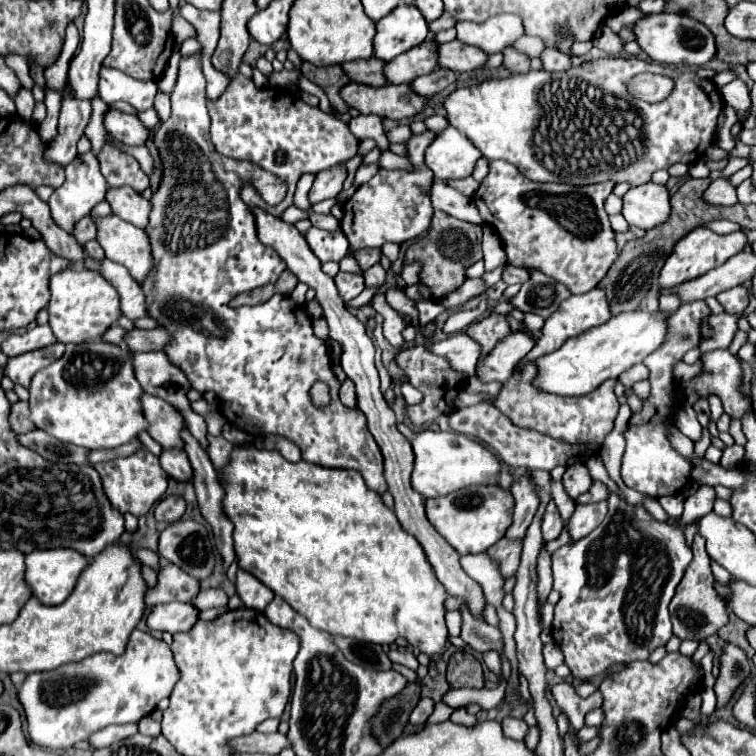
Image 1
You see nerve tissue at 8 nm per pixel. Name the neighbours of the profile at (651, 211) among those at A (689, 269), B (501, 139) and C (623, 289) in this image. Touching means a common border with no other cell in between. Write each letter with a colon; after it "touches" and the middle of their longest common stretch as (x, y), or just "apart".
A: apart
B: touches (641, 183)
C: touches (666, 219)

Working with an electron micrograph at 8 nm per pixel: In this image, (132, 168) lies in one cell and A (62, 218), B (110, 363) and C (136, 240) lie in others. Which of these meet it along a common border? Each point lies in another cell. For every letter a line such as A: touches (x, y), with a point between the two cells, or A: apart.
A: touches (101, 172)
B: apart
C: apart

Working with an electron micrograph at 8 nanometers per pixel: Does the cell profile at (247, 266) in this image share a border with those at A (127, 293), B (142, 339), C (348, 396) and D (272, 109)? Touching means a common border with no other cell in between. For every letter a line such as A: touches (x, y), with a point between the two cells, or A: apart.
A: touches (144, 299)
B: touches (169, 333)
C: touches (342, 401)
D: touches (246, 160)

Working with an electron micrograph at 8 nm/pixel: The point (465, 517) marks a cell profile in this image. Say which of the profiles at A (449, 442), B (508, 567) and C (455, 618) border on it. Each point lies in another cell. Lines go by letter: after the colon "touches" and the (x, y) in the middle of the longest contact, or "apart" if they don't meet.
A: touches (460, 489)
B: touches (495, 542)
C: apart

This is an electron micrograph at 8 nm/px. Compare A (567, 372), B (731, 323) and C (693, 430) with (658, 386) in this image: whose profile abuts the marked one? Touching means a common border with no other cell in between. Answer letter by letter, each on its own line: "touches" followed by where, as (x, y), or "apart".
A: touches (663, 342)
B: touches (702, 329)
C: touches (675, 412)

